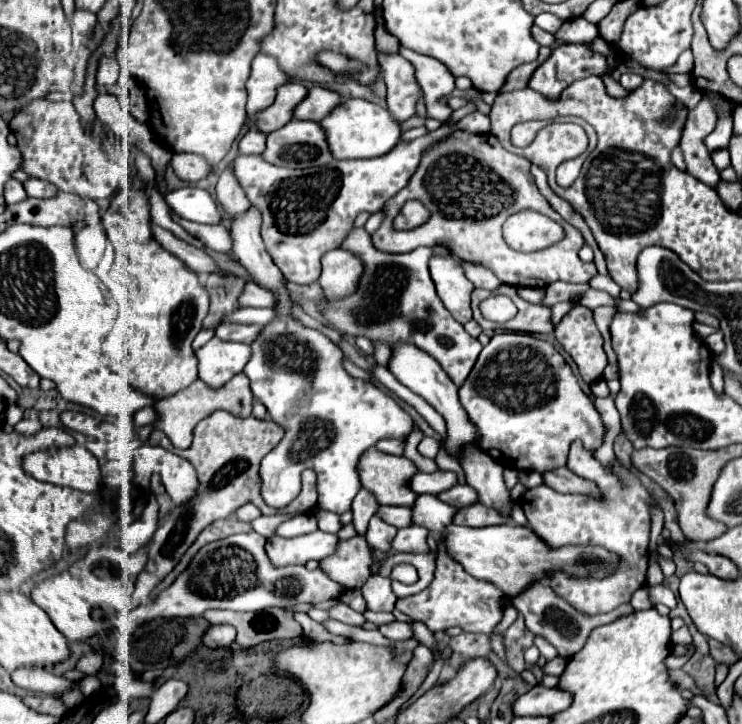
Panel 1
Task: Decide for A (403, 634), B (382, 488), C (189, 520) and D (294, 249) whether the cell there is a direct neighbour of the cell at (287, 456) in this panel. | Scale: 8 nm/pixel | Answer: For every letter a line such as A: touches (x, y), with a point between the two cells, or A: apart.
A: apart
B: touches (358, 465)
C: touches (263, 458)
D: touches (264, 243)

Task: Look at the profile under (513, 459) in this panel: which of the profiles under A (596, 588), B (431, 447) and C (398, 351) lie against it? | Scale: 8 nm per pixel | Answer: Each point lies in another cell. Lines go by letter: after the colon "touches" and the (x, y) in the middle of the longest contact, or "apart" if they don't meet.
A: touches (582, 444)
B: apart
C: touches (468, 417)

